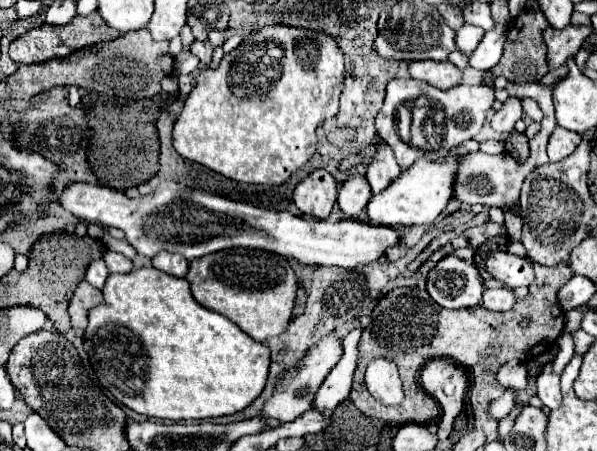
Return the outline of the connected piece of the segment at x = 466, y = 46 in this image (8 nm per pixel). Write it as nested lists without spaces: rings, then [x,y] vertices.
[[[462,24],[458,30],[456,30],[456,46],[460,52],[464,54],[470,54],[478,42],[482,40],[484,36],[484,30],[480,30],[478,26],[472,26],[472,24]]]

